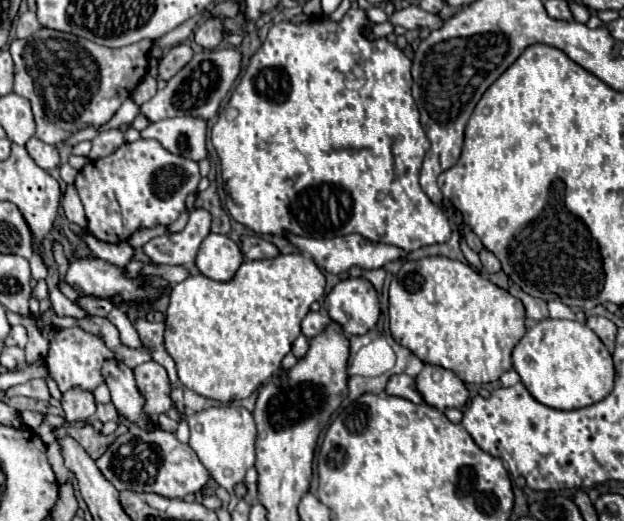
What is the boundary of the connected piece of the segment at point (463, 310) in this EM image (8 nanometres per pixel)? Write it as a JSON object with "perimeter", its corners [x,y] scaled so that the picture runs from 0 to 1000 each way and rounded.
{"perimeter":[[[715,491],[647,503],[625,541],[625,637],[631,653],[660,672],[676,695],[724,710],[747,737],[795,733],[808,714],[821,710],[821,672],[843,637],[840,610],[840,583],[814,557],[788,545],[753,507]]]}

